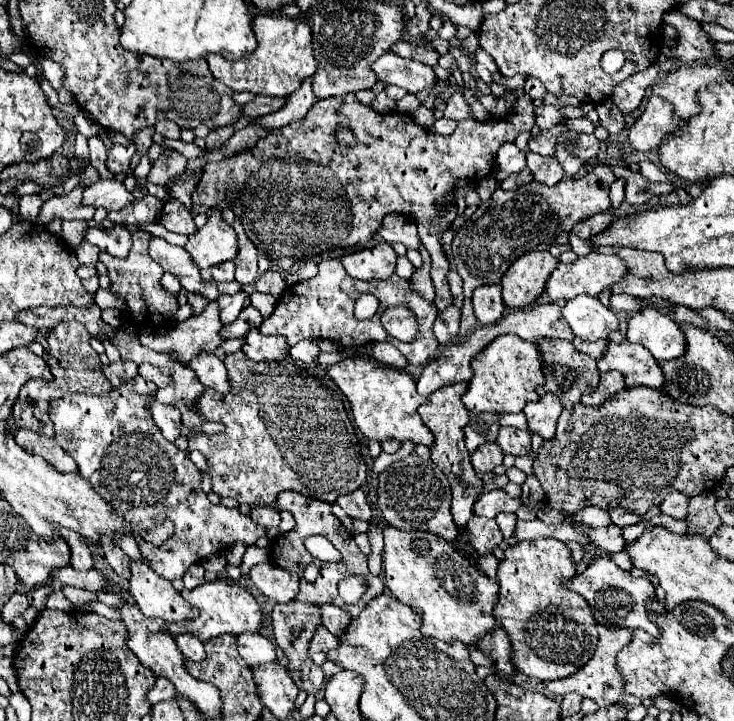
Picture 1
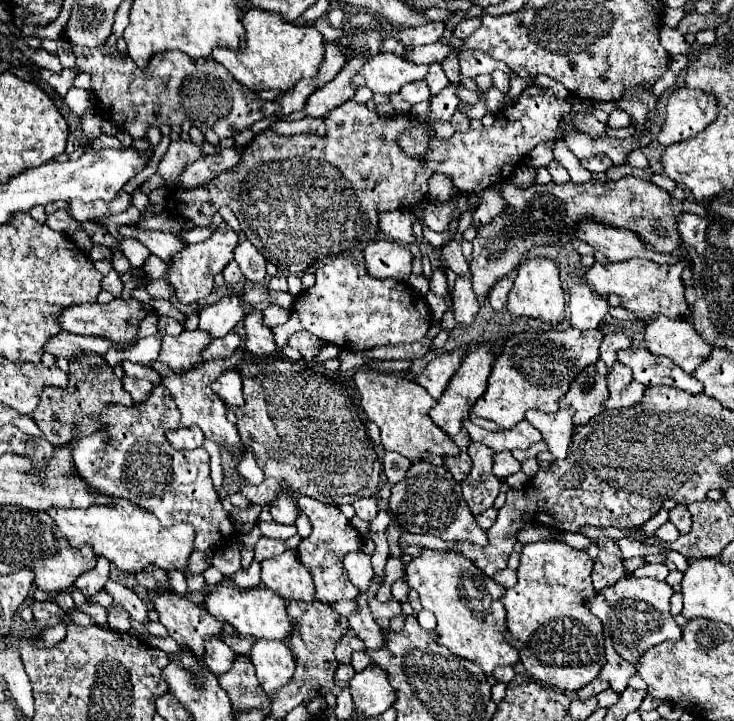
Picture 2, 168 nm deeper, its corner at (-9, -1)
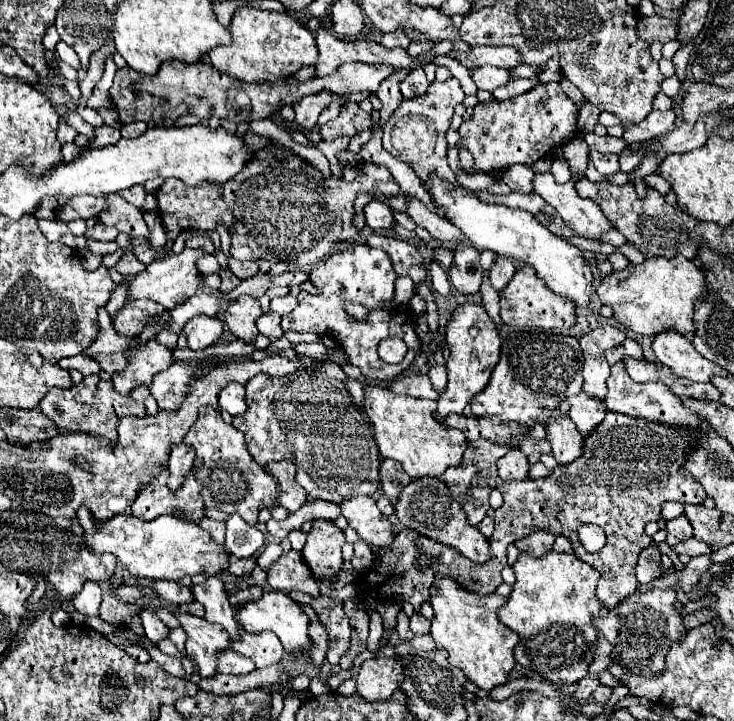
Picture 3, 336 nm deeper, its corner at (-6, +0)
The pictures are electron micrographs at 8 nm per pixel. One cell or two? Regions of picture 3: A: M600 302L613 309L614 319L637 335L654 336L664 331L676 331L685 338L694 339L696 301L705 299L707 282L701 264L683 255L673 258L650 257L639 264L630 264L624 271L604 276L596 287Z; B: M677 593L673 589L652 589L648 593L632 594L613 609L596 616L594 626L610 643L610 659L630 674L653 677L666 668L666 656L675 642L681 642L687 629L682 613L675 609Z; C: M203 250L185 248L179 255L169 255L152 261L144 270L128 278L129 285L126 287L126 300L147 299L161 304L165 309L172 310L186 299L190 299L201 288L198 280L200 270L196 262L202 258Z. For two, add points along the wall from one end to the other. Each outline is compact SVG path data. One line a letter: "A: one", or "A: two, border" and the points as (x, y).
A: one
B: one
C: one

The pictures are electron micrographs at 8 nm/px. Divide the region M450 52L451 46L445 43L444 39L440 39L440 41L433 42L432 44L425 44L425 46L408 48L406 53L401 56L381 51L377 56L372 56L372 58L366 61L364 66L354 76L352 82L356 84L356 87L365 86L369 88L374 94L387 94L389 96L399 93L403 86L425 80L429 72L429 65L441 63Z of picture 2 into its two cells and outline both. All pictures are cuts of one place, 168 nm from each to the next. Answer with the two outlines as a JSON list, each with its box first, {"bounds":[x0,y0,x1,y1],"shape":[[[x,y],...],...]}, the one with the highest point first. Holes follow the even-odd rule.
[{"bounds":[403,39,451,65],"shape":[[[444,39],[432,44],[425,44],[414,48],[408,48],[403,58],[411,60],[416,64],[432,65],[432,63],[441,63],[451,52],[451,46],[445,43]]]},{"bounds":[352,51,429,95],"shape":[[[381,51],[368,59],[352,82],[356,87],[369,88],[374,94],[392,95],[403,86],[425,80],[429,65],[416,64],[390,52]]]}]

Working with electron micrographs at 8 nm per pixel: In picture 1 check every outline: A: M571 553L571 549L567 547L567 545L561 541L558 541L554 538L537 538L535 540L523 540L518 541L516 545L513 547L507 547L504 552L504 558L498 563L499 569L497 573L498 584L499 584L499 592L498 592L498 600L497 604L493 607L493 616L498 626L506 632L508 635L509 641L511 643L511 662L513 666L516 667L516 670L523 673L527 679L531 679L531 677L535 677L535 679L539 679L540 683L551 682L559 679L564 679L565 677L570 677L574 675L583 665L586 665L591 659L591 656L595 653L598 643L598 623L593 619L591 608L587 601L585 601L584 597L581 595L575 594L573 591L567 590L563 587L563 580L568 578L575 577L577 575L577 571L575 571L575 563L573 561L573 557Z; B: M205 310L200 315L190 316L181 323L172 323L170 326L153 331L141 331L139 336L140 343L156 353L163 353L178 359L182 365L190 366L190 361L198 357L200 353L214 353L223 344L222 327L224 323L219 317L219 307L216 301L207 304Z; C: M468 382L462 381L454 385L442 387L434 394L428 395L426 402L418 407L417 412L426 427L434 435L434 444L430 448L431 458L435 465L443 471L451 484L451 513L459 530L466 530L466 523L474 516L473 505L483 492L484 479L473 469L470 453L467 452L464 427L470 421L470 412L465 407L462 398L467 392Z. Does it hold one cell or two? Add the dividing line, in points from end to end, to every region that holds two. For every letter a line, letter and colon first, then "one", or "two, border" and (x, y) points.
A: one
B: one
C: one

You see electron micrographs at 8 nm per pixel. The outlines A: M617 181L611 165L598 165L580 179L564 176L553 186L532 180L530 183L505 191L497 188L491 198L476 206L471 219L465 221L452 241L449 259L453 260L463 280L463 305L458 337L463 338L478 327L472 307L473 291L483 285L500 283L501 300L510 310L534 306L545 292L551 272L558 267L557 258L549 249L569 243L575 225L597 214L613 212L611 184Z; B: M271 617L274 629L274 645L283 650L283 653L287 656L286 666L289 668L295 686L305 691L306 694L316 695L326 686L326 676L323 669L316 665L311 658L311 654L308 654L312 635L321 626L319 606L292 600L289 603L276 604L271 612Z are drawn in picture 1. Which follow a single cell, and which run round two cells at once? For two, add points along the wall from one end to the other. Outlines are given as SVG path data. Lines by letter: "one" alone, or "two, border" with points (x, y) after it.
A: two, border (548, 251), (532, 250), (525, 252), (504, 271), (500, 282)
B: one

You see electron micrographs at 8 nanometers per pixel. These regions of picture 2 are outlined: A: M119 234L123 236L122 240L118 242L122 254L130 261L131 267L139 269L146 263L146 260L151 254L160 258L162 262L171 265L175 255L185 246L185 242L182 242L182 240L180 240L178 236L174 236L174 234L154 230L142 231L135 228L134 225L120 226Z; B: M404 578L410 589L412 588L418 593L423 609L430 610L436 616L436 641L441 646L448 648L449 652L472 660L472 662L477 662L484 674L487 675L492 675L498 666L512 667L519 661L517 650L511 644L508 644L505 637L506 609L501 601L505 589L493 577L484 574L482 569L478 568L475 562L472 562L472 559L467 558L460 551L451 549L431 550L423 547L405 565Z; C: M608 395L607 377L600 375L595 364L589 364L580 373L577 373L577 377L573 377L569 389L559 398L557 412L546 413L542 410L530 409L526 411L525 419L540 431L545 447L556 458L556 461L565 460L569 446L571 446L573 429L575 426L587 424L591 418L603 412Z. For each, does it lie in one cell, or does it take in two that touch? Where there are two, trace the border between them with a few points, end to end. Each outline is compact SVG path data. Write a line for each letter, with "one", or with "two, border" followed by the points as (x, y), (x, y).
A: two, border (123, 237), (136, 238), (151, 253)
B: one
C: two, border (559, 407), (569, 406), (572, 409), (572, 422), (575, 425)

